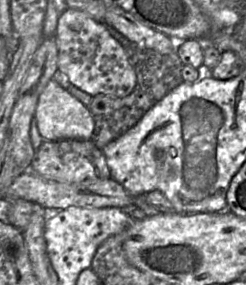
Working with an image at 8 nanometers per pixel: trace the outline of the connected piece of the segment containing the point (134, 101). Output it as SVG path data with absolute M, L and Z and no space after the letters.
M122 34L121 36L121 41L118 42L136 73L136 86L126 97L93 96L88 106L94 119L94 131L90 140L101 150L134 127L155 104L184 81L181 75L183 64L176 51L162 54L131 42Z

